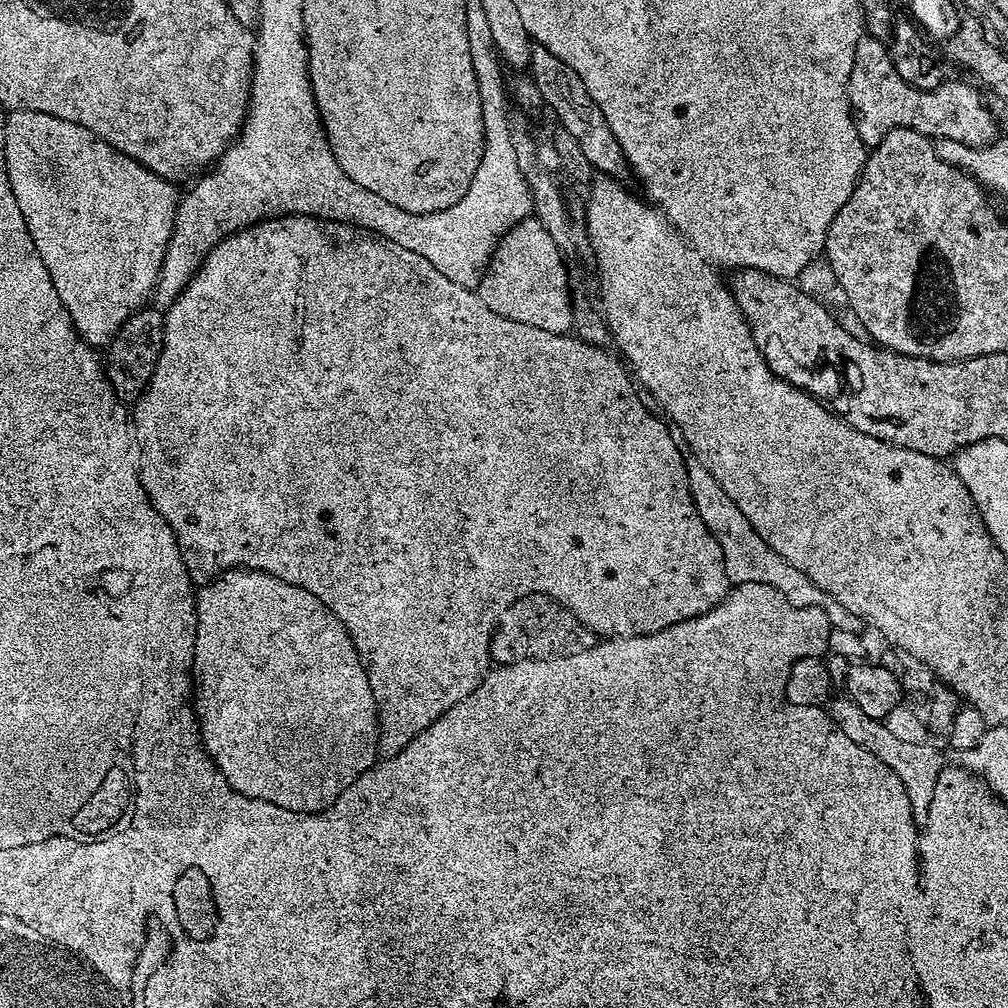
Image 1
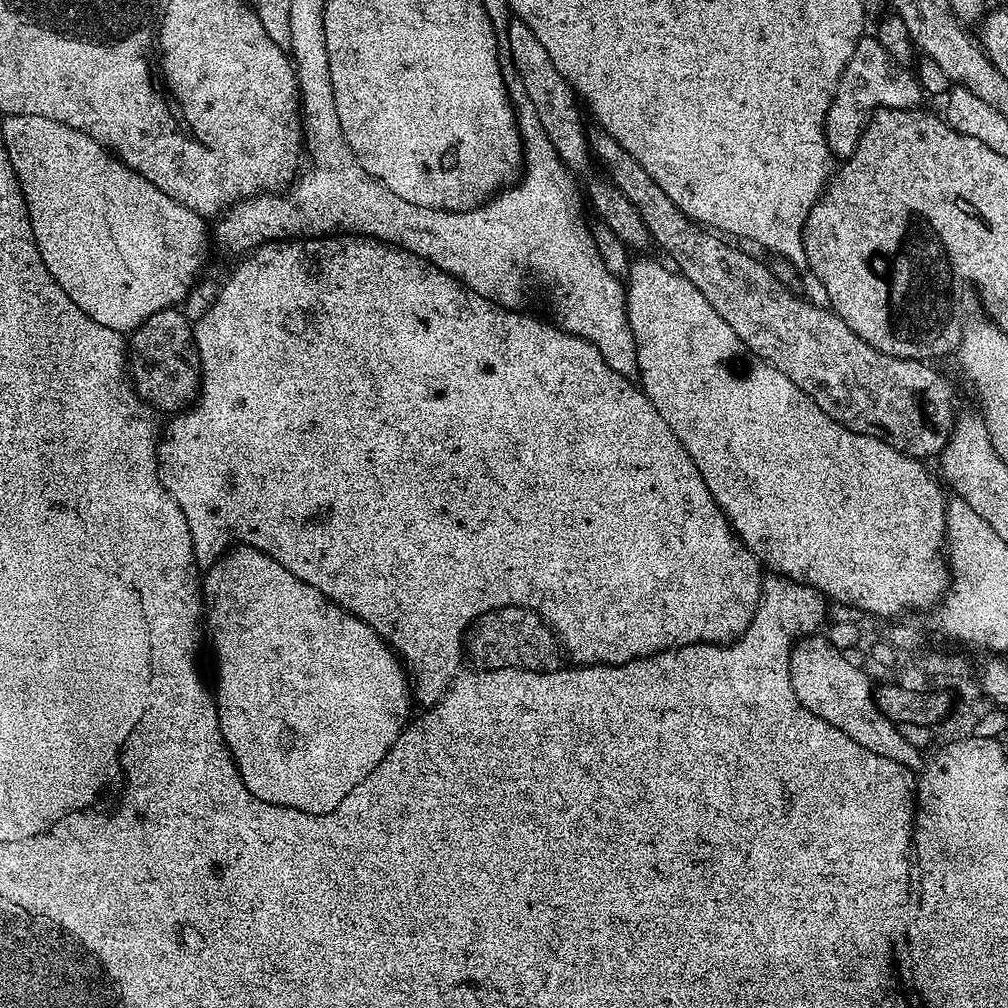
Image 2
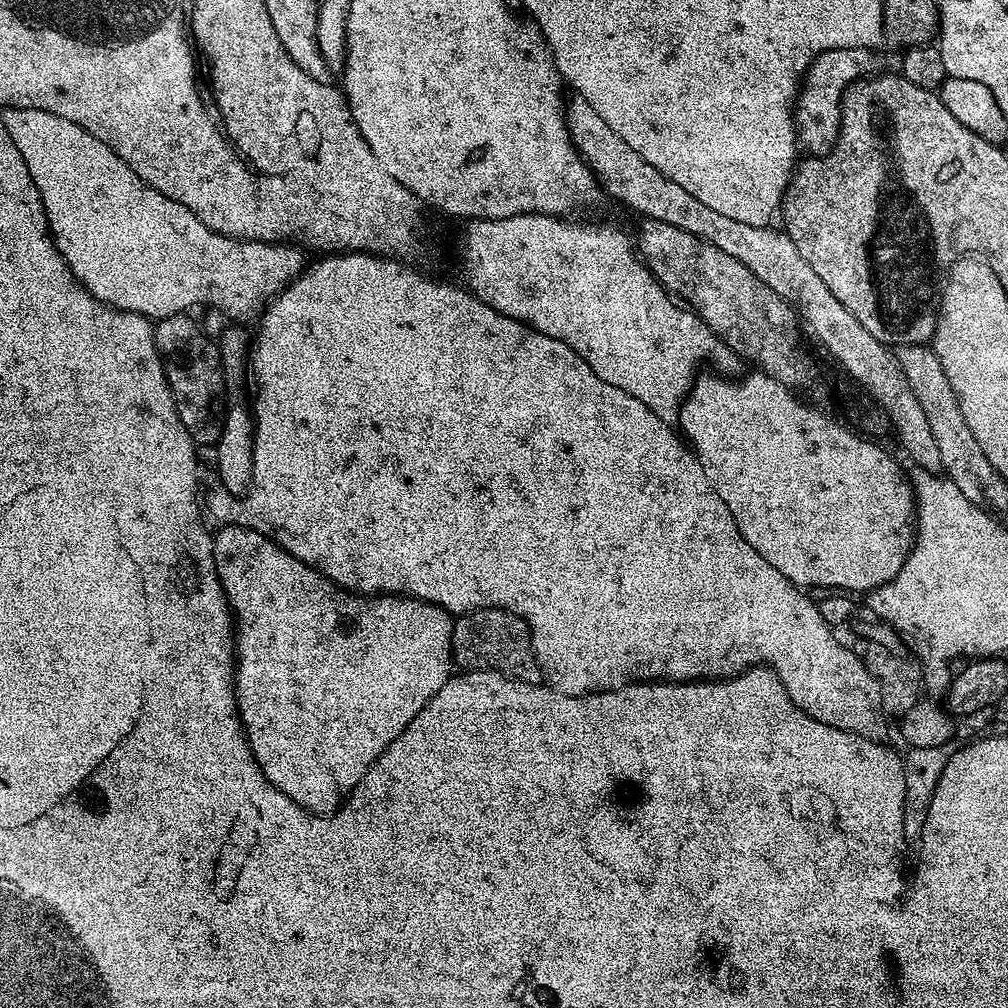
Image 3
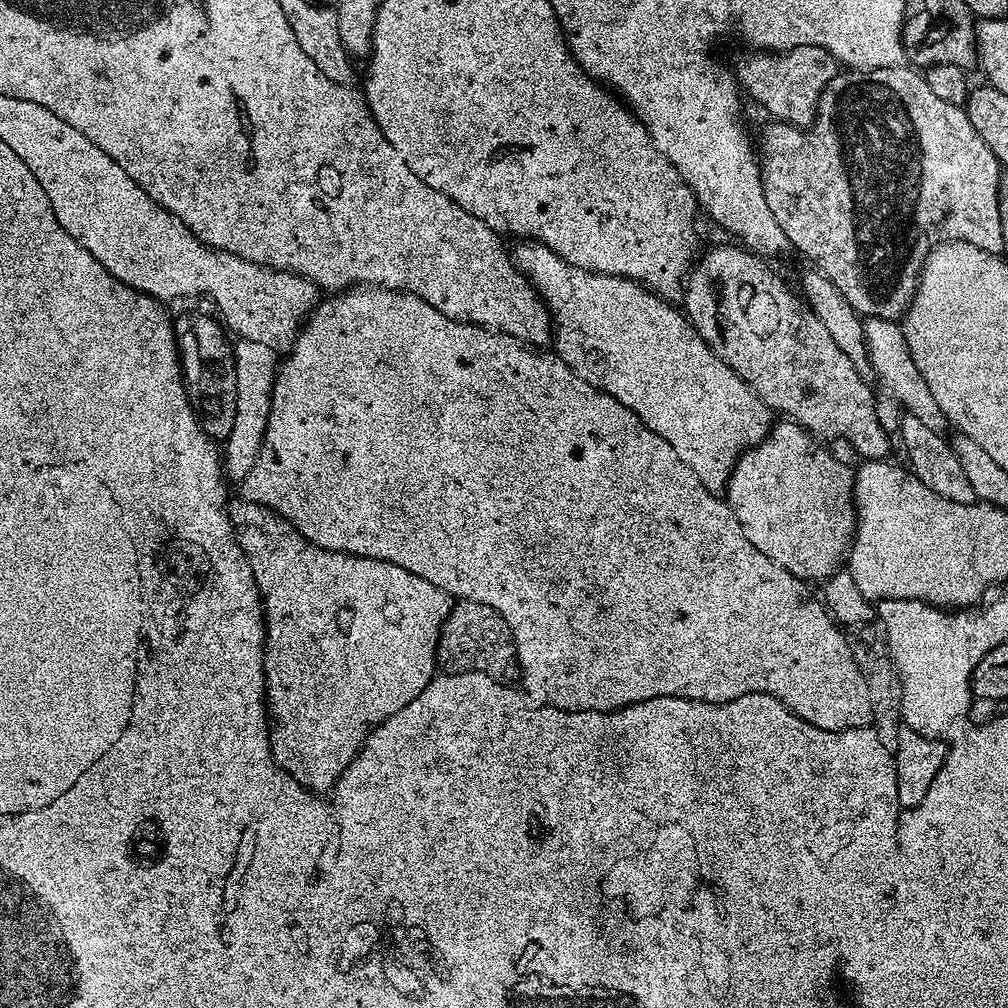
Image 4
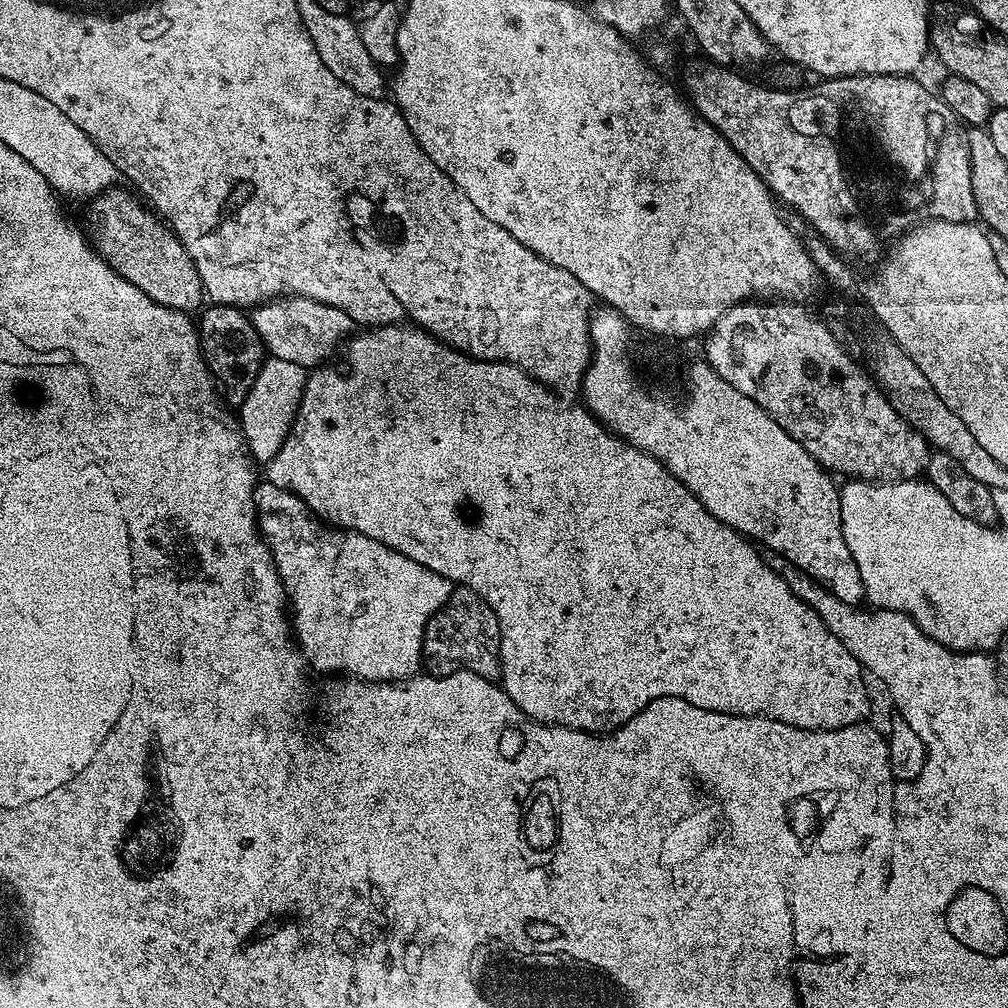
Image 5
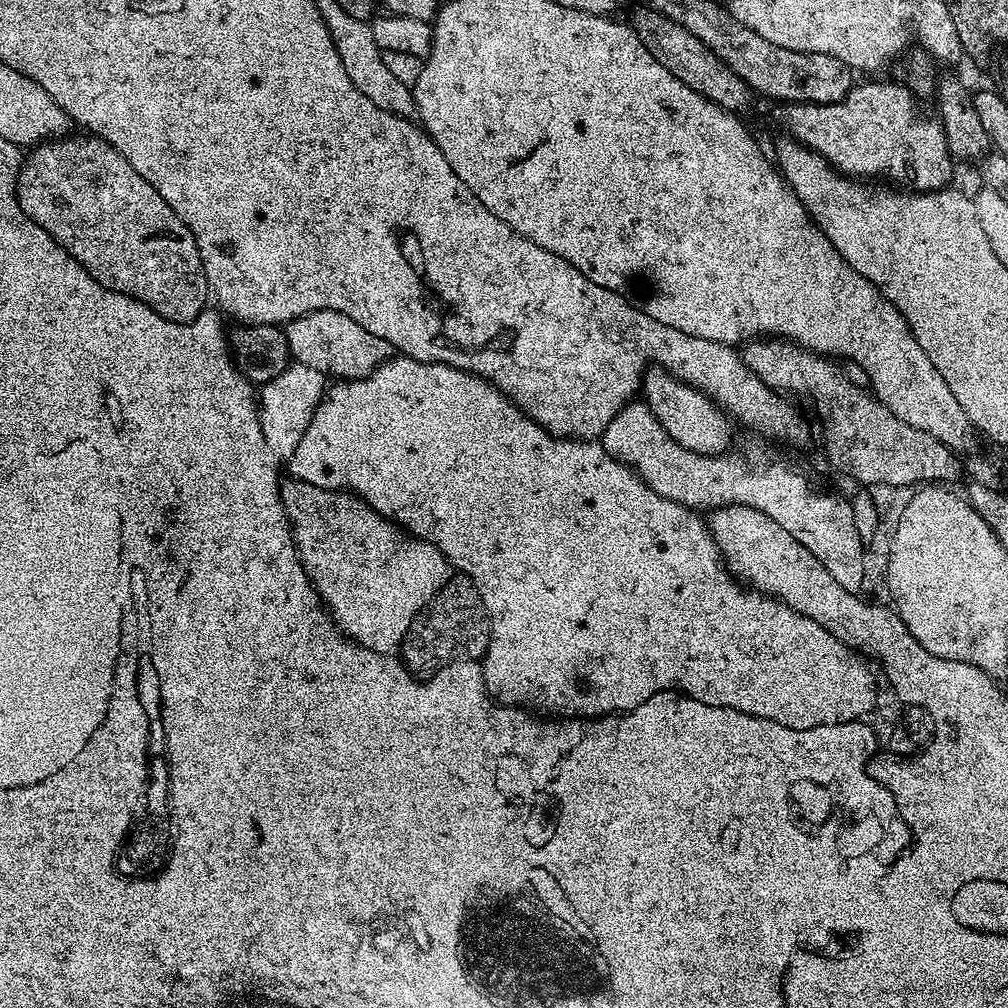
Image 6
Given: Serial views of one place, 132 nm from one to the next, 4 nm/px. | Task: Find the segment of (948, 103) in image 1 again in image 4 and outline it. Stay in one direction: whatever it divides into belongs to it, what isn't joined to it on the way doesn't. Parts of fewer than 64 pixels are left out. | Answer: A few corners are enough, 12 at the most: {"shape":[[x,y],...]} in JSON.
{"shape":[[822,46],[744,50],[737,84],[771,119],[811,129],[838,75]]}

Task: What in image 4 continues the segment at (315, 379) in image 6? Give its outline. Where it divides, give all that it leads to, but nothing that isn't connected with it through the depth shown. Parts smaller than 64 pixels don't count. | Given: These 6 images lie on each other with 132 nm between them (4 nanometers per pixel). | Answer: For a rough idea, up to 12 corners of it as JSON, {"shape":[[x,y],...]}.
{"shape":[[237,339],[238,402],[222,444],[239,482],[258,462],[272,409],[278,354]]}

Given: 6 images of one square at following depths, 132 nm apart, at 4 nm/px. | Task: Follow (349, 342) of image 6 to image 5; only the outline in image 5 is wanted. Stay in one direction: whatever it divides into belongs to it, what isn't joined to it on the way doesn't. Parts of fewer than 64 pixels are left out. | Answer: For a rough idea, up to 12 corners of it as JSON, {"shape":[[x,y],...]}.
{"shape":[[302,296],[251,309],[269,357],[315,369],[354,332],[350,314]]}

